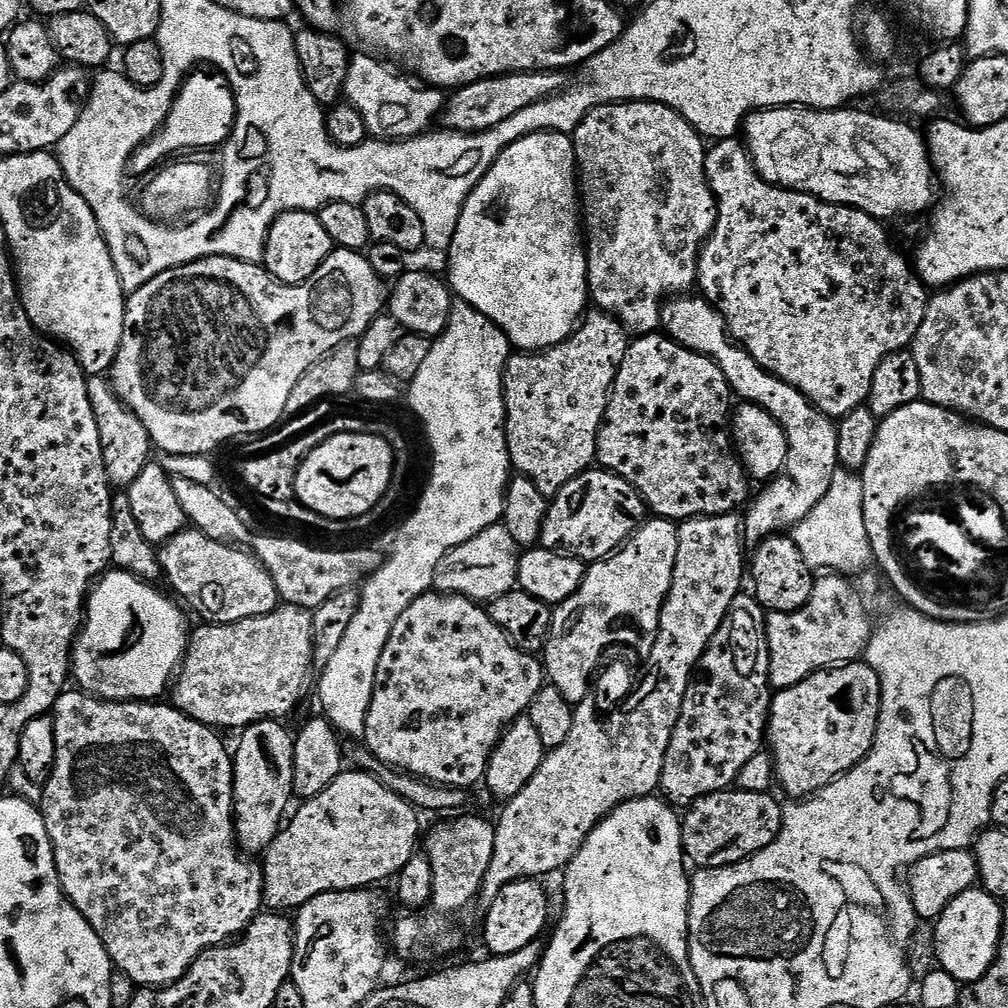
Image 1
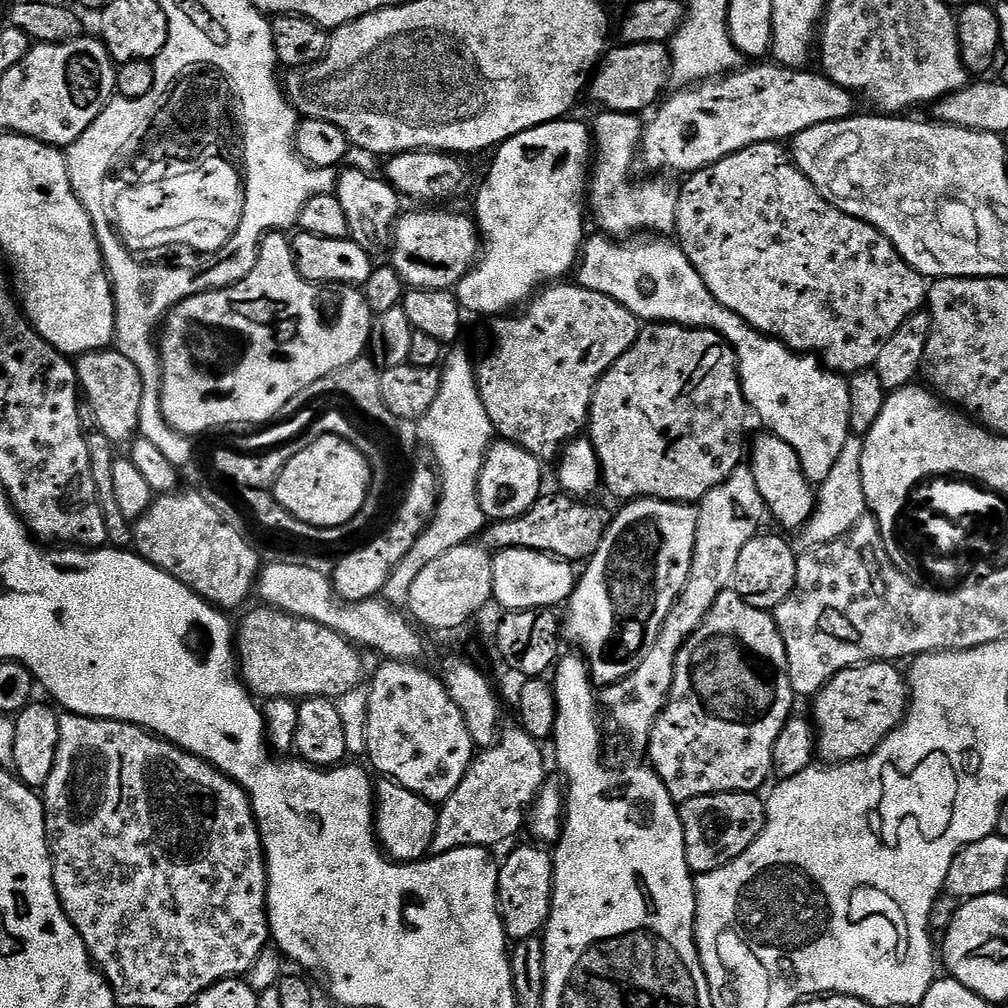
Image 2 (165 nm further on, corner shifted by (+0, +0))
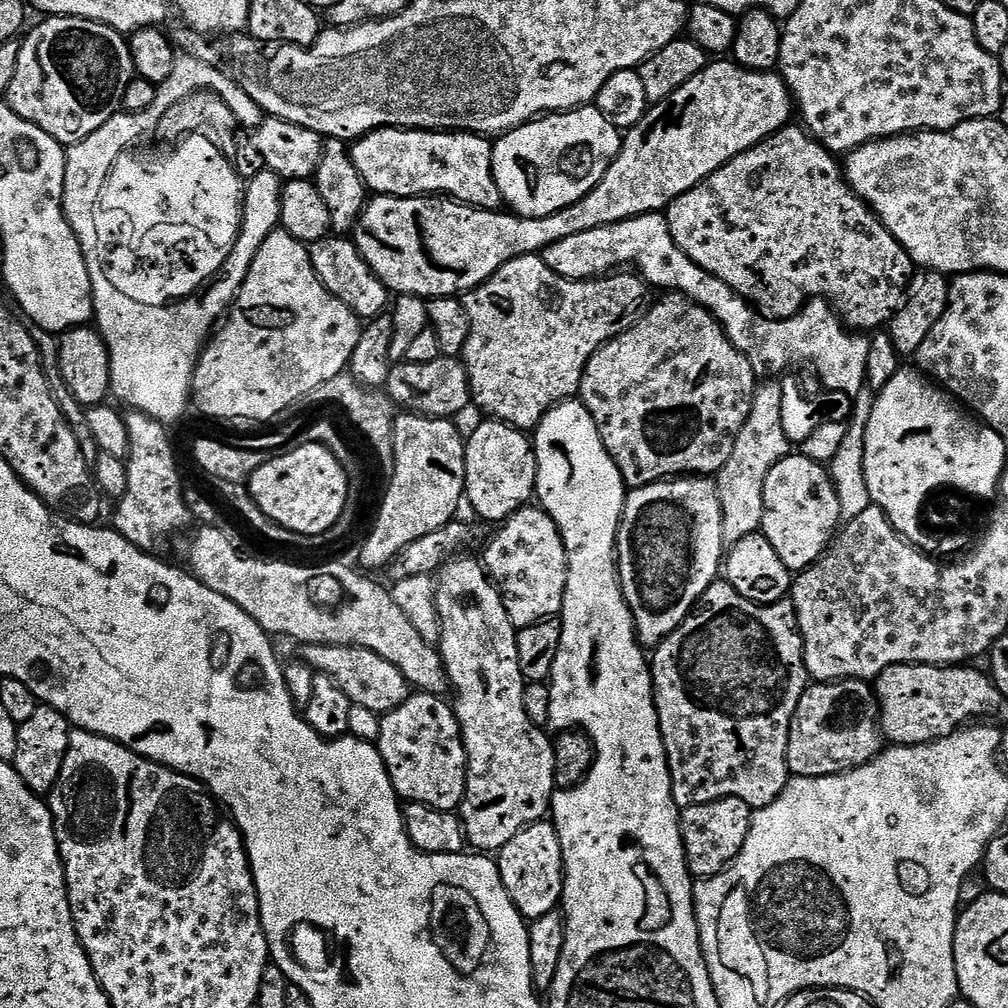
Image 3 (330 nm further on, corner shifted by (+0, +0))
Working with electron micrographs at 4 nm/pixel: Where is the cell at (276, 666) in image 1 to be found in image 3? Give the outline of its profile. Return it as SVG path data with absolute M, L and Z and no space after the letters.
M306 644L299 650L299 659L317 673L338 682L338 686L342 686L342 694L346 694L346 698L350 698L353 705L359 706L363 711L377 714L389 712L402 706L404 699L410 695L410 685L402 670L386 662L386 658L378 658L374 650L333 644Z

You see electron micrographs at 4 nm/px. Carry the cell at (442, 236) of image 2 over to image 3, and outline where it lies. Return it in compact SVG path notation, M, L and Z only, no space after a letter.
M716 58L674 90L668 100L651 105L644 117L623 133L620 153L612 160L598 186L578 202L549 216L530 218L508 210L474 208L471 204L438 196L373 195L356 221L354 243L389 293L425 298L459 297L485 284L498 269L506 266L506 262L543 253L544 249L554 246L554 242L562 242L562 238L571 238L585 230L598 230L598 226L610 226L647 212L663 213L686 190L714 174L714 170L760 144L767 136L789 127L791 116L794 116L794 101L783 76L775 71L755 72L731 59Z

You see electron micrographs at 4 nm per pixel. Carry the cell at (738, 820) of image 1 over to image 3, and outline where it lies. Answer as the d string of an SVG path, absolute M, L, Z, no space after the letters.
M722 798L709 804L695 804L680 813L680 833L688 871L696 878L718 876L736 859L752 825L753 809L742 798Z

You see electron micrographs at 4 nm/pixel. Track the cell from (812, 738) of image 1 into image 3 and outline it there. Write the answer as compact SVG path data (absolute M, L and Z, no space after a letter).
M895 664L876 677L874 691L880 701L883 735L896 746L941 740L977 718L988 718L1002 704L996 685L976 666Z

